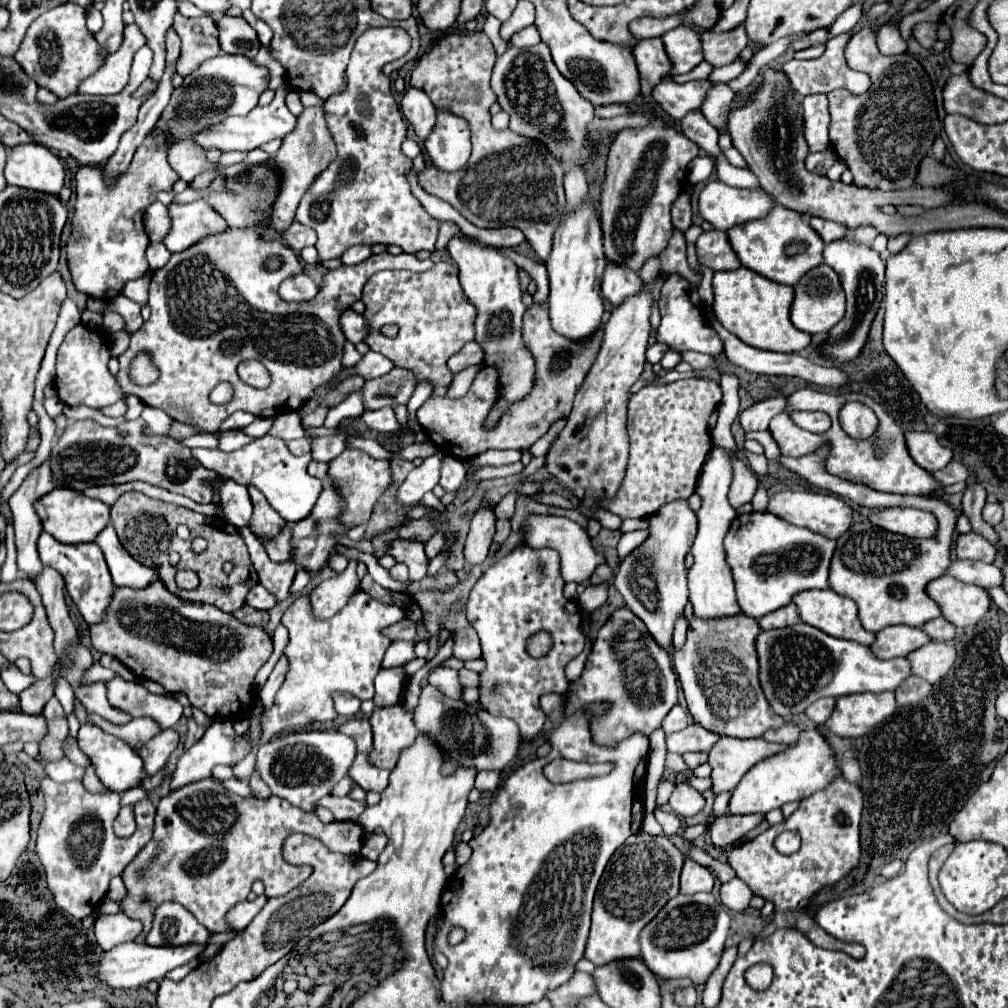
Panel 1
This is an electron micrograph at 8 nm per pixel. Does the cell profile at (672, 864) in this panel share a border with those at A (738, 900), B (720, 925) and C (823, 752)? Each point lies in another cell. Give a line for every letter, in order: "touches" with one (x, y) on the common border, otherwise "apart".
A: apart
B: touches (649, 921)
C: apart

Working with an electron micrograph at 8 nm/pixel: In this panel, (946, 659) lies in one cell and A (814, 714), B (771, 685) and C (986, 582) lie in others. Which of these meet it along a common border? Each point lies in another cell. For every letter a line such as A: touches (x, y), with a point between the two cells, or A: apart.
A: apart
B: touches (909, 664)
C: apart

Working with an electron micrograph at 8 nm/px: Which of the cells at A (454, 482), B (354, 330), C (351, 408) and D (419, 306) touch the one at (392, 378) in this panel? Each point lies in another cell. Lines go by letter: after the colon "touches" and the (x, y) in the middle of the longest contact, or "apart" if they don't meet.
A: apart
B: apart
C: touches (362, 400)
D: touches (409, 371)

